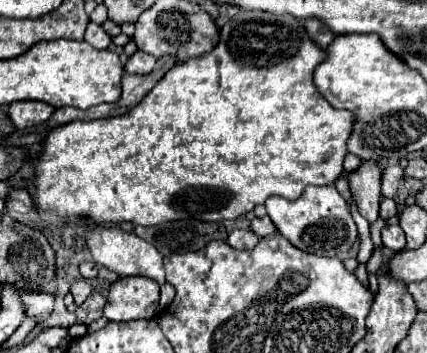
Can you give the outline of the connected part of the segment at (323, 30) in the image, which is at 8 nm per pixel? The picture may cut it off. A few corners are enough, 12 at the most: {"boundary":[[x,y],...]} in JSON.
{"boundary":[[305,19],[309,37],[321,49],[327,49],[337,35],[317,23]]}

